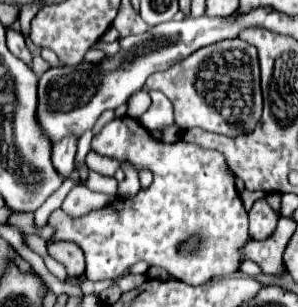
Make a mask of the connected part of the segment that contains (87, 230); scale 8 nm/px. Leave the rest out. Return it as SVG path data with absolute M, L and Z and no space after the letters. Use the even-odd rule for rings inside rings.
M123 117L119 121L107 123L97 135L93 135L91 151L99 155L114 157L120 163L125 162L137 169L149 169L153 173L153 183L149 189L139 191L137 197L125 199L117 197L109 207L99 211L91 211L83 217L69 217L63 209L57 209L49 217L49 225L57 229L55 239L73 241L82 248L85 256L85 276L91 281L101 279L117 279L127 267L135 265L137 261L147 261L149 265L165 267L171 275L188 285L201 285L215 277L225 277L237 273L245 257L240 253L243 246L252 238L249 235L248 212L245 210L240 195L235 189L233 175L223 159L221 153L201 149L193 143L161 143L155 141L151 133L133 117ZM189 195L193 195L193 235L197 235L197 249L189 255L179 255L181 245L193 237L189 235Z

